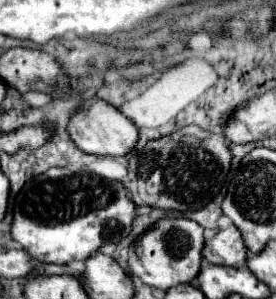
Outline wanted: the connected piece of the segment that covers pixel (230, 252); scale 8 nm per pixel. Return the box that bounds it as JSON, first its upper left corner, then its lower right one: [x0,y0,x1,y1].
[202,225,248,267]

